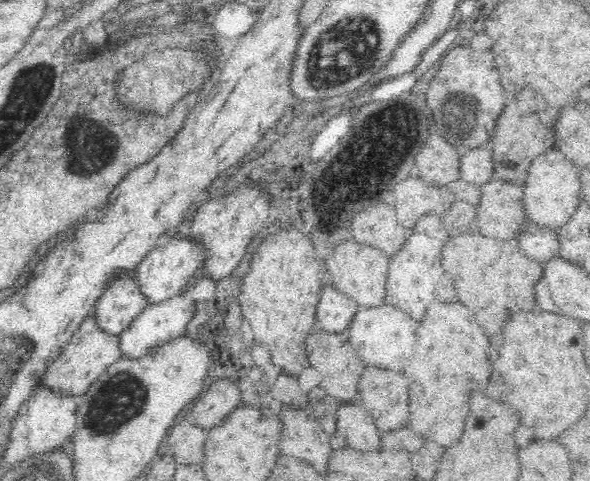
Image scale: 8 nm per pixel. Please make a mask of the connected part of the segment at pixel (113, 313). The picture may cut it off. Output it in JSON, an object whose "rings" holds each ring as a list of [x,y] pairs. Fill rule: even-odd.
{"rings":[[[132,277],[114,279],[96,300],[91,315],[95,324],[111,336],[125,330],[133,319],[147,306]]]}

